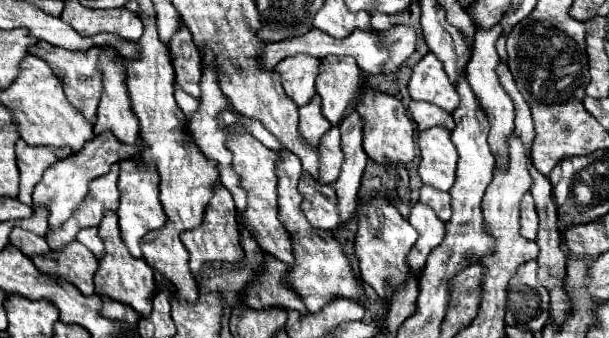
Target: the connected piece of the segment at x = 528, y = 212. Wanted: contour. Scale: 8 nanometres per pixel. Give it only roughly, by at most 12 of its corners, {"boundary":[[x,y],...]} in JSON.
{"boundary":[[531,193],[521,199],[521,235],[537,237],[537,211]]}

